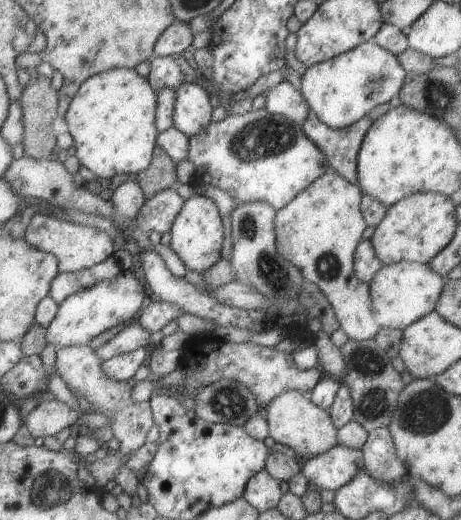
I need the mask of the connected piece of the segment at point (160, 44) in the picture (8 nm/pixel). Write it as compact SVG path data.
M176 19L157 40L153 59L181 55L191 47L194 34L190 23Z

